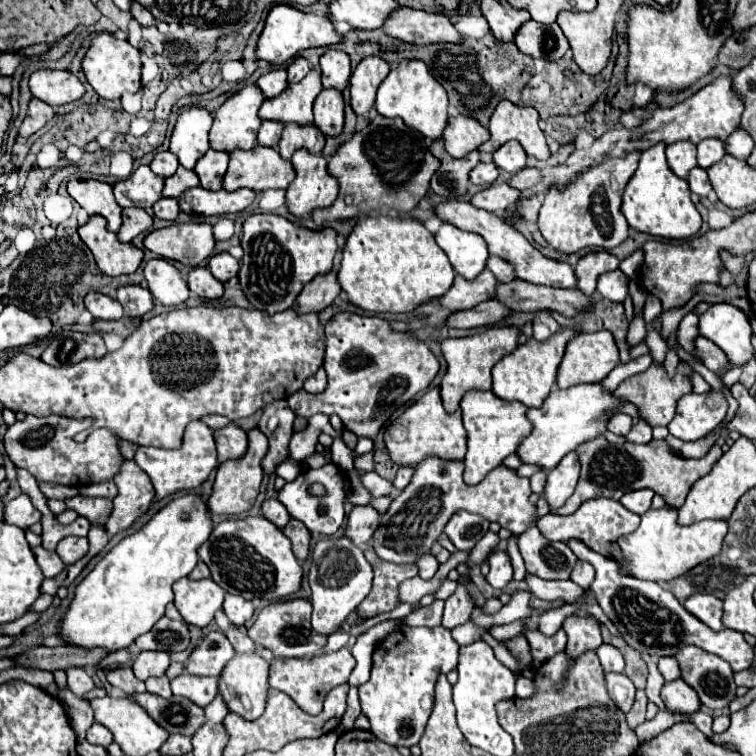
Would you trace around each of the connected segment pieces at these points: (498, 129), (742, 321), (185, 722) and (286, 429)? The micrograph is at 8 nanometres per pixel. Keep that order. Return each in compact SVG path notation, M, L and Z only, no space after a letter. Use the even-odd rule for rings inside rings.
M501 99L491 115L491 139L489 143L481 145L481 151L495 151L503 143L515 139L523 145L527 155L545 161L551 155L551 151L545 143L545 133L539 129L537 123L539 113L533 107L515 105L507 99Z
M715 303L715 305L711 305L699 317L699 333L703 337L711 339L715 345L719 345L727 353L727 357L731 361L731 367L747 363L753 357L753 345L751 345L753 329L751 329L751 323L749 323L747 315L739 307L735 307L731 303Z
M147 691L129 697L139 703L147 711L147 715L169 733L193 735L193 731L197 731L197 727L201 727L201 721L205 719L203 709L185 697L163 699Z
M286 399L276 400L263 407L259 427L269 437L269 453L261 463L265 473L273 473L275 465L287 459L287 445L293 435L293 421L295 413L289 409Z

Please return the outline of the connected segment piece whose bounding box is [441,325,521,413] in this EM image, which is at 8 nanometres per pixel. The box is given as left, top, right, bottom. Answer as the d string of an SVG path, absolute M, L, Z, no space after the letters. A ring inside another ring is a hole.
M503 325L503 327L487 327L485 333L477 333L473 337L461 337L461 339L443 339L441 341L441 353L447 361L447 373L441 381L441 399L449 413L457 411L461 397L469 389L491 389L491 369L493 365L511 353L517 347L521 331L515 325Z

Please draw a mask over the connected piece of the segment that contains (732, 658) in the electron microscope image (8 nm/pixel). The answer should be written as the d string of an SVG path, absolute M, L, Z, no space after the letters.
M569 539L567 547L581 559L595 567L595 579L591 583L591 591L605 611L605 615L613 621L619 635L627 641L629 647L649 653L649 655L675 655L685 645L695 645L705 649L707 653L715 653L721 659L725 659L733 671L743 671L749 667L753 659L751 645L743 639L743 633L737 633L733 629L721 629L713 631L705 623L701 623L695 615L691 615L673 593L663 589L655 581L643 581L635 579L633 575L625 575L617 561L605 559L599 553L593 553L585 543L579 539Z

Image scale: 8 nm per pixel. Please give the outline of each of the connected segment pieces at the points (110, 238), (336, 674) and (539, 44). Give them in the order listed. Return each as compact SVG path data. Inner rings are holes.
M101 215L89 217L85 225L79 227L83 243L91 249L97 267L105 275L133 273L143 259L143 251L133 243L121 243L113 231L107 229L107 221Z
M343 647L335 653L317 655L313 659L273 659L271 673L269 673L269 685L273 689L287 693L309 715L317 715L323 709L327 691L331 691L331 687L347 683L353 667L355 667L355 657L351 655L351 651L347 647Z
M533 19L525 21L517 29L513 41L525 55L543 57L547 61L561 59L569 49L569 41L565 39L565 35L557 23L543 25Z

